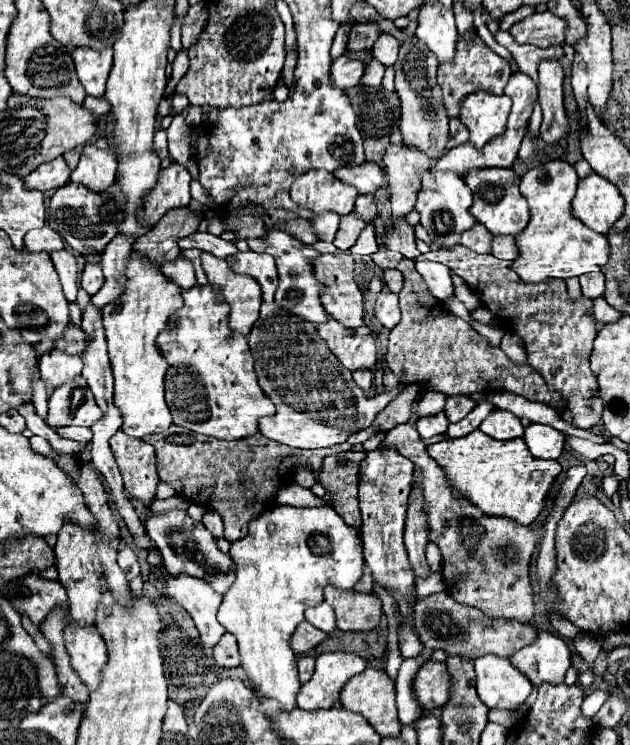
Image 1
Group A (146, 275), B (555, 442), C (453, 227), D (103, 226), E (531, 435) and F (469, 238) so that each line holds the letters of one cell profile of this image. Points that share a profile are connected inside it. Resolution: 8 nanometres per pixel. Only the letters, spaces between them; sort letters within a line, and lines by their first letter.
A
B E
C
D
F

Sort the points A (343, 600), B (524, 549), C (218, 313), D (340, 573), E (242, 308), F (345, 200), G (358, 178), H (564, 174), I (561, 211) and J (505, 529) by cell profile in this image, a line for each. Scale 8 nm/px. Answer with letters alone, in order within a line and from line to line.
A
B J
C
D
E
F
G
H I

